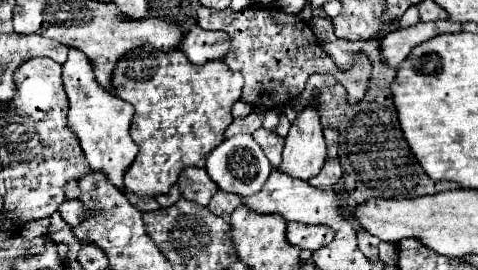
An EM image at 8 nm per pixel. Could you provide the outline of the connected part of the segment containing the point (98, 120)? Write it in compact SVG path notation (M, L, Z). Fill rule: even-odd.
M69 49L69 57L63 63L63 85L69 97L67 121L81 143L89 167L93 171L103 171L115 187L123 189L123 173L137 155L137 145L129 137L133 105L115 97L95 81L93 63L79 49Z

